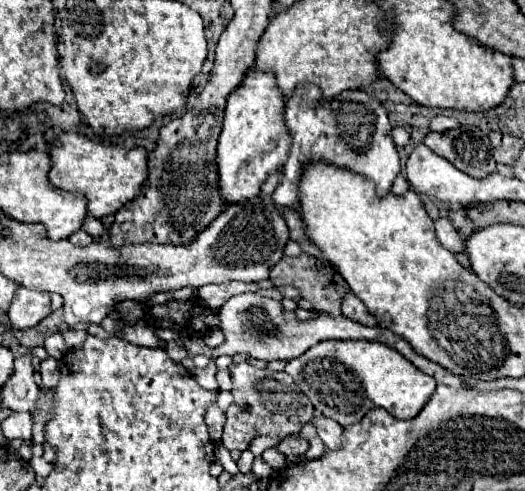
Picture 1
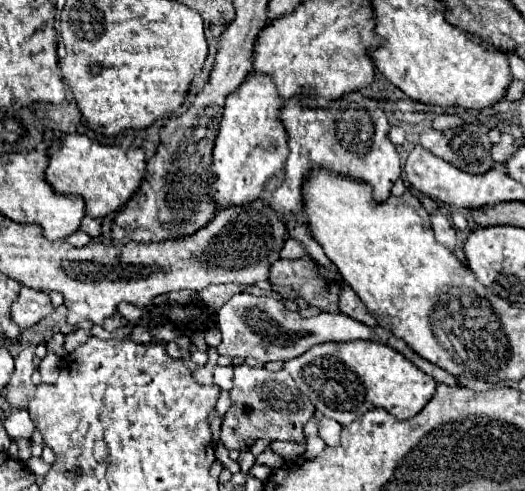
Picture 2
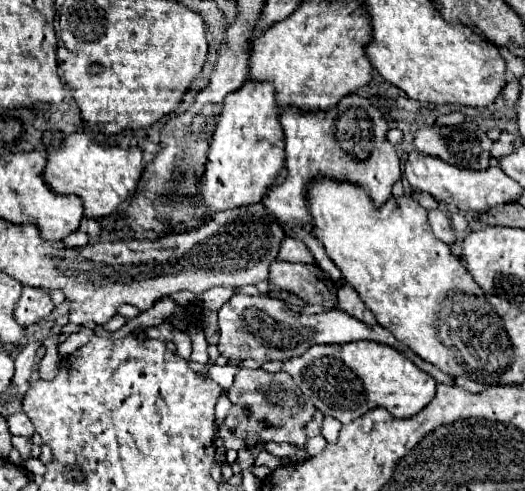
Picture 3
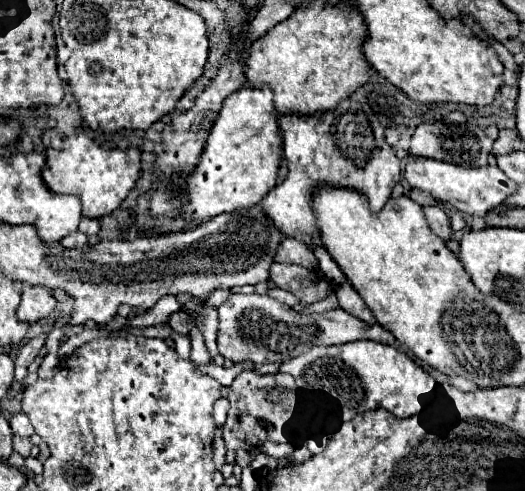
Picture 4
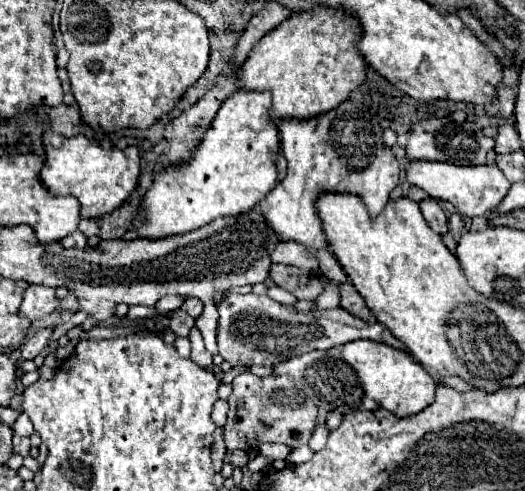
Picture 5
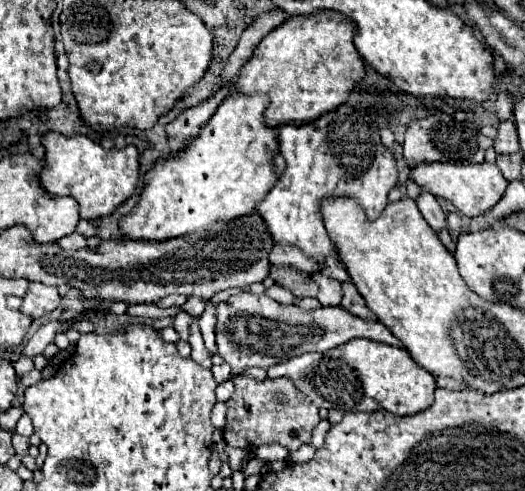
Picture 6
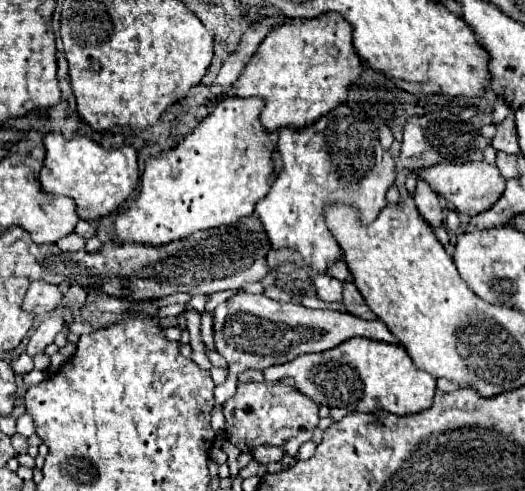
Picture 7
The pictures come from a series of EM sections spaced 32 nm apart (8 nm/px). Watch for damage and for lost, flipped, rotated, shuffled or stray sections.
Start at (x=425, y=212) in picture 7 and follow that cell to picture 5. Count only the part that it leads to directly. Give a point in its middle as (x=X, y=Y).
(x=433, y=212)

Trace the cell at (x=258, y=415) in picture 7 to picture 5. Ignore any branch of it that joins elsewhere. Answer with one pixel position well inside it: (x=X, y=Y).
(x=272, y=410)

